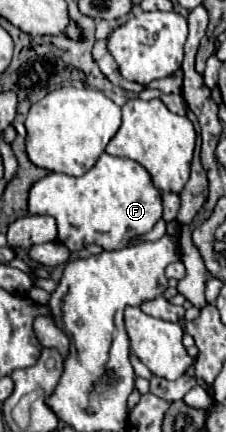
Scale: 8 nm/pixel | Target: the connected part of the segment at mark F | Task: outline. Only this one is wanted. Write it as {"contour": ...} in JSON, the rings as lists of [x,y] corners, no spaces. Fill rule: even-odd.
{"contour":[[[101,154],[97,164],[79,178],[51,172],[33,184],[29,194],[29,212],[53,216],[59,226],[59,242],[63,242],[71,252],[79,252],[87,244],[99,244],[103,250],[125,248],[133,236],[145,234],[155,226],[155,222],[161,218],[161,210],[161,192],[155,188],[151,174],[139,162],[111,154]]]}

